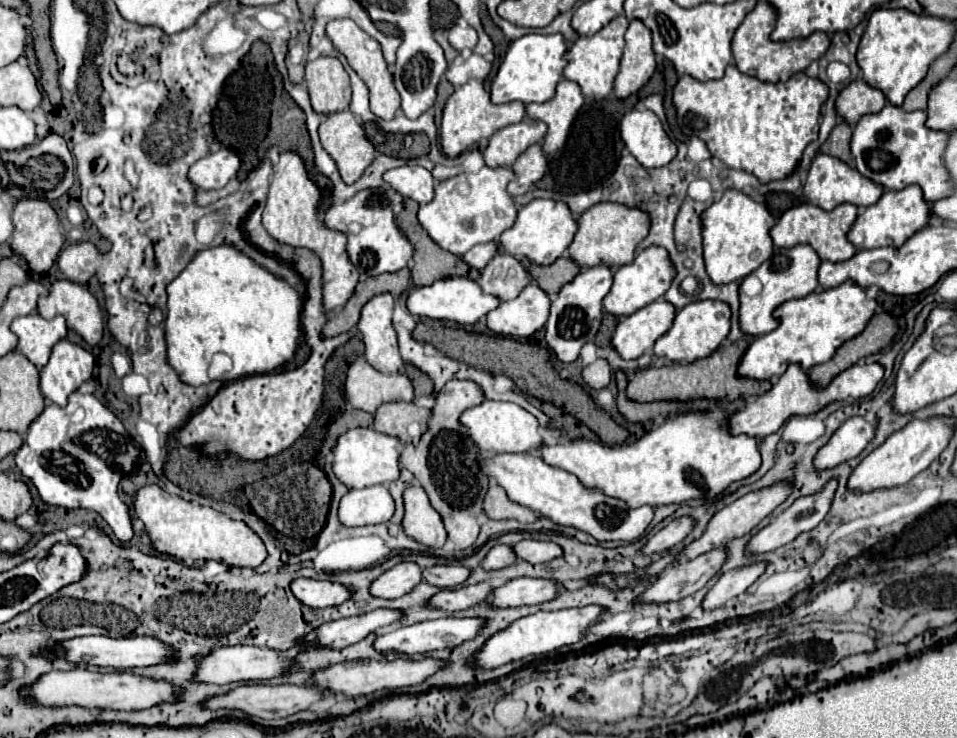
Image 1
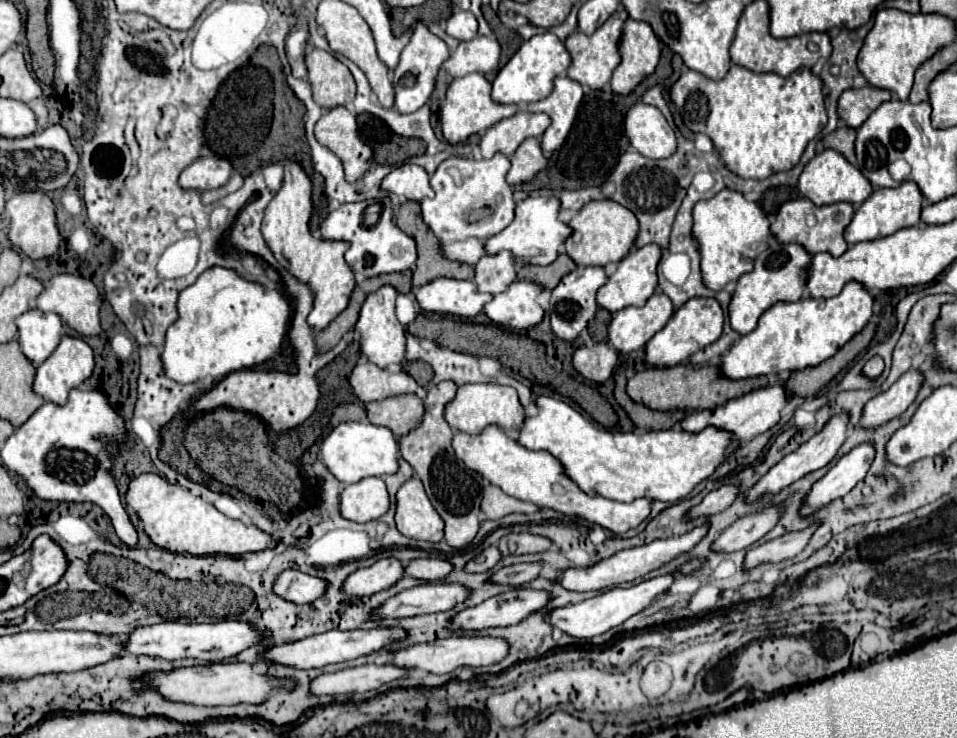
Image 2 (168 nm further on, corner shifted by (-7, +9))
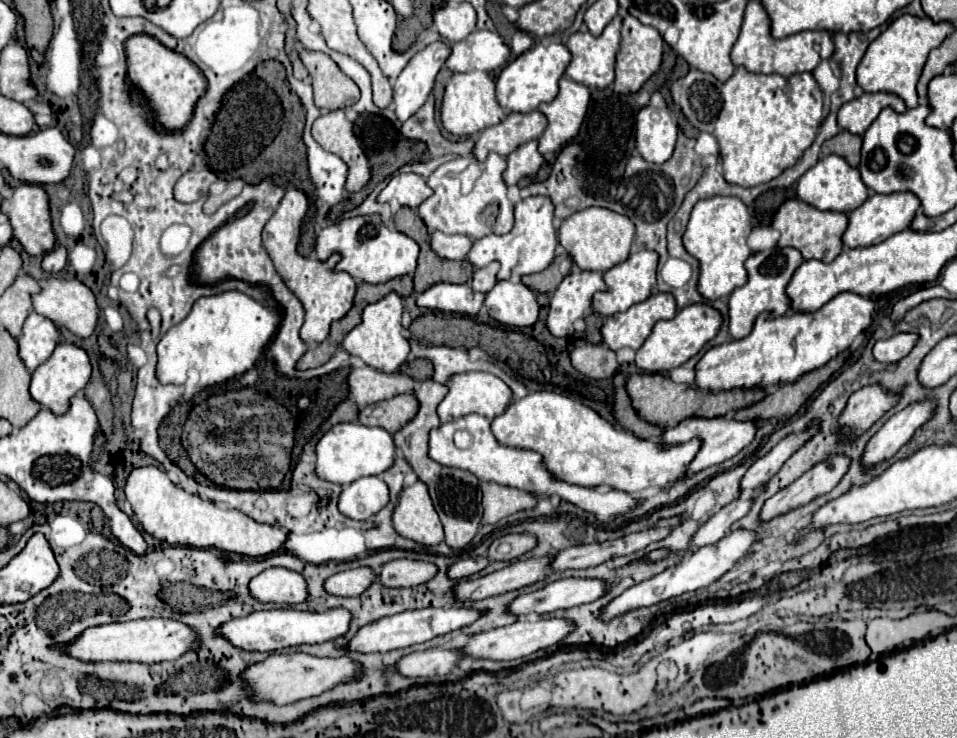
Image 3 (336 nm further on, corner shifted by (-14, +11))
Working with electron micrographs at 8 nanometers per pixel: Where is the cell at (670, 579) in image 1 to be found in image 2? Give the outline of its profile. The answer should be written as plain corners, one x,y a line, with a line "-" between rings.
767,506
763,512
739,518
731,524
723,534
713,542
713,552
737,552
743,548
753,546
759,538
763,538
779,520
781,508

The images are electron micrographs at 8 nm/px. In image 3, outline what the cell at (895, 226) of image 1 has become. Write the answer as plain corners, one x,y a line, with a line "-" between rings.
896,192
896,194
872,194
862,206
848,214
848,228
842,234
842,244
848,248
866,248
872,244
884,242
888,236
908,230
916,210
920,208
920,200
912,196
912,192

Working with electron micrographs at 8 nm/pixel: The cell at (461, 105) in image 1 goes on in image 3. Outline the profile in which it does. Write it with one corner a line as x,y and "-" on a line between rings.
466,72
466,74
452,74
446,84
444,100
440,108
442,126
456,136
478,134
488,126
494,126
506,118
506,112
496,102
494,96
494,80
486,72

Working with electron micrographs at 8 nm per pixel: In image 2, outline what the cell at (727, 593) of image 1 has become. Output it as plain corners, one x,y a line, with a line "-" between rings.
815,524
805,530
805,544
803,544
803,532
789,532
777,540
771,540
771,542
765,542
761,546
747,550
747,556
743,560
743,570
753,570
759,564
781,562
781,560
797,556
807,546
813,530
815,530

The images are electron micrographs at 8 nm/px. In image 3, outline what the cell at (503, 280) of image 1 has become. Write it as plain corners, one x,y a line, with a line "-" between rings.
492,262
488,264
486,268
480,268
480,270
474,270
474,276
472,276
472,288
476,288
476,292
490,292
496,284
496,272
498,272
500,264

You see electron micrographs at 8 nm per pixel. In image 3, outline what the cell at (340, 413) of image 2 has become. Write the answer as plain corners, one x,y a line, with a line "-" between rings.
352,400
340,402
326,422
354,422
358,418
358,406

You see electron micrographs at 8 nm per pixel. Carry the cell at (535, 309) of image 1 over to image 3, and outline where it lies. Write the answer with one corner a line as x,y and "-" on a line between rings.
498,282
484,300
490,318
504,326
526,328
538,320
538,302
534,292
522,282

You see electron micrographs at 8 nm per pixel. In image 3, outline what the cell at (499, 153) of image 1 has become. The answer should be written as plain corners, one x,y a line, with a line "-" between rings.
538,110
528,114
508,114
500,124
482,130
472,150
474,158
484,160
492,150
500,156
508,156
520,144
540,138
546,124
546,116

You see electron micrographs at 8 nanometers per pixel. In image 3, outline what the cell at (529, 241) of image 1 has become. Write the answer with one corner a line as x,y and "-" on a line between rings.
530,196
526,200
520,200
514,206
514,228
504,236
484,236
480,240
474,240
468,252
470,264
474,268
484,268
490,262
498,260
500,262
500,270
496,276
498,280
508,280
512,272
520,276
542,272
552,264
554,250
558,246
552,218
554,218
554,208
546,196

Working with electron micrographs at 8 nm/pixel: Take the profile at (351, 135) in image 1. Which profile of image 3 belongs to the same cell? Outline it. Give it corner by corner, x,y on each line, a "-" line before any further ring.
334,110
316,118
316,122
312,124
312,138
326,152
340,156
348,164
346,190
362,190
362,186
370,180
370,166
352,132
352,122
348,122
344,116
344,110

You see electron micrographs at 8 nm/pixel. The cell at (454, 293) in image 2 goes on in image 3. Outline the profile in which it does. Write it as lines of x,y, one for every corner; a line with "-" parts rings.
434,284
416,298
416,306
440,310
440,312
460,312
476,316
484,304
484,294
474,292
468,284

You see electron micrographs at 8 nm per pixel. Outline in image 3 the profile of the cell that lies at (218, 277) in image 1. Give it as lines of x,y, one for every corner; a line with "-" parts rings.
224,292
200,298
190,314
172,326
158,342
156,376
162,384
186,384
192,370
200,374
200,386
222,384
234,376
248,372
260,352
276,336
280,314
268,304
258,304
242,292

